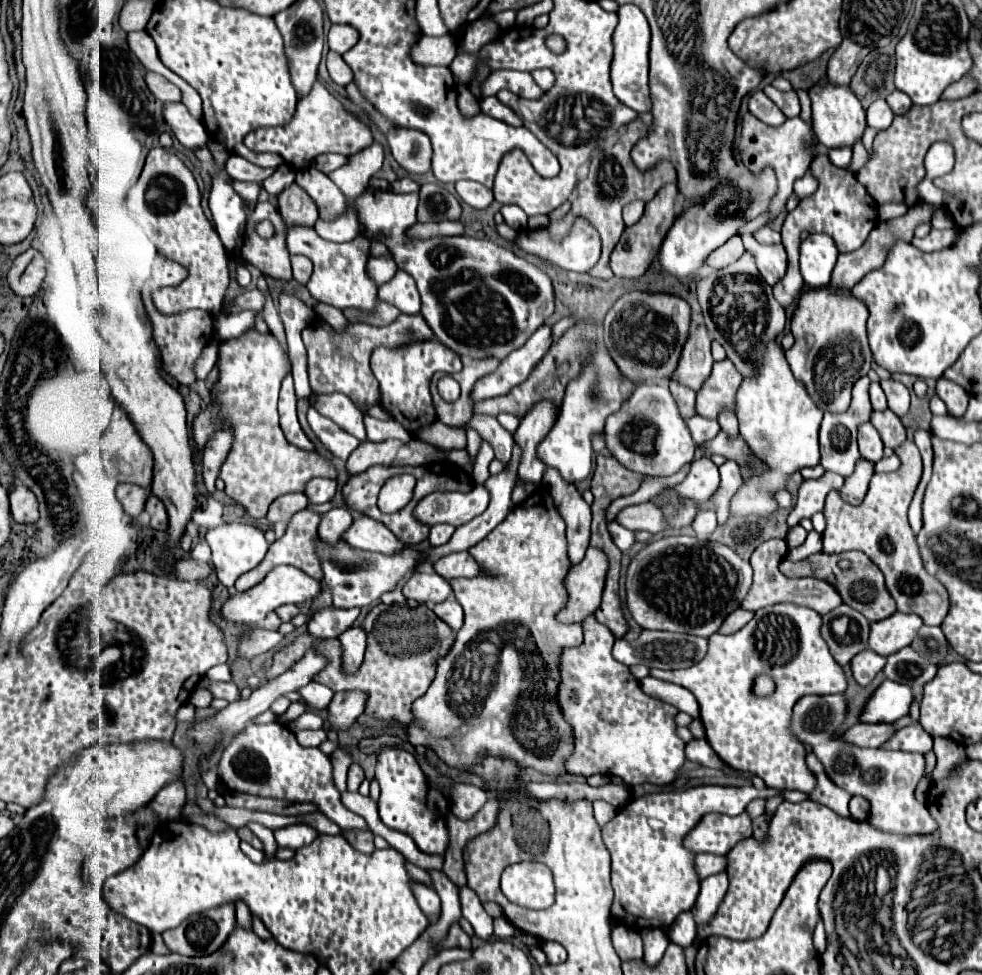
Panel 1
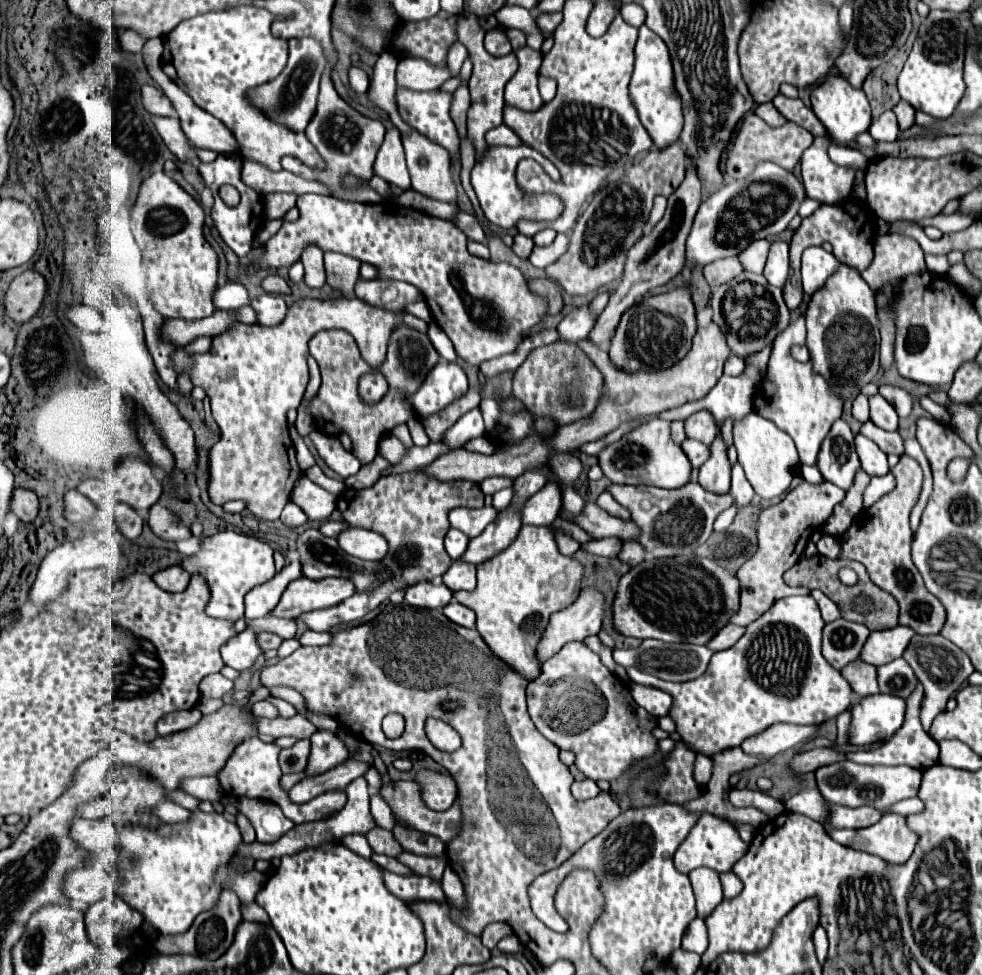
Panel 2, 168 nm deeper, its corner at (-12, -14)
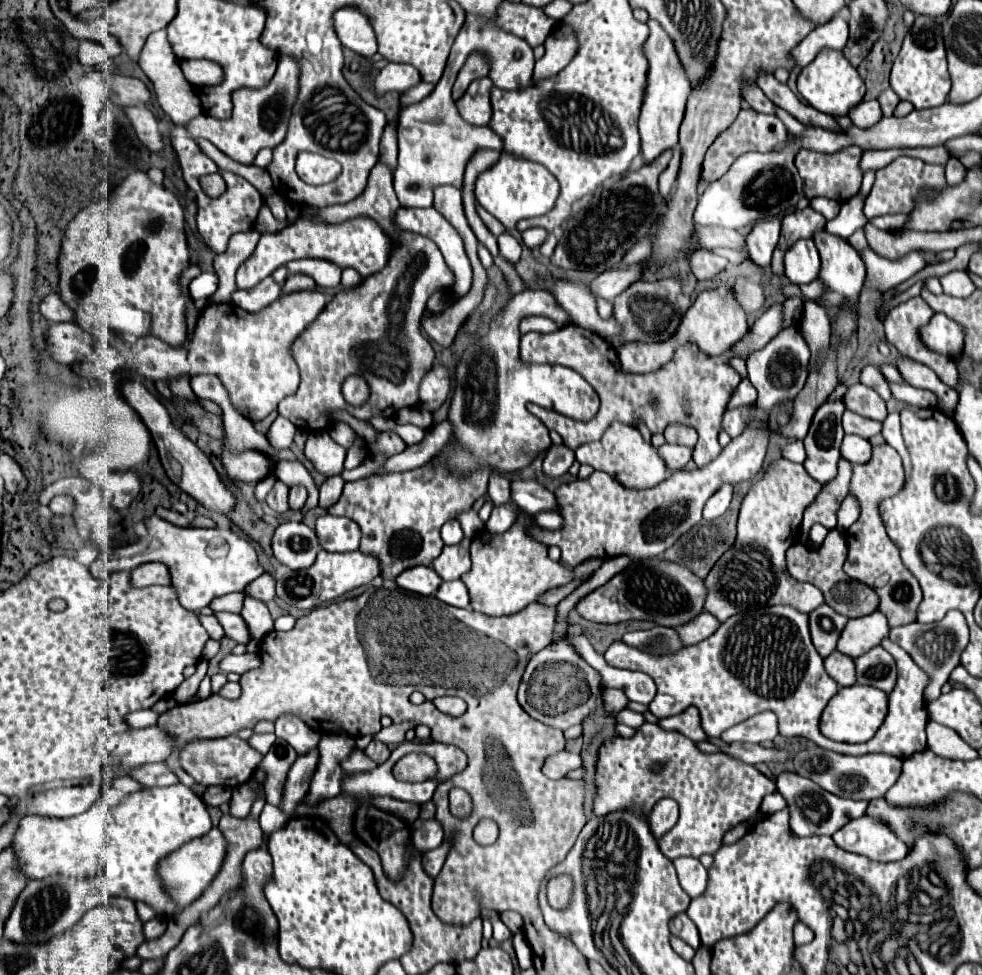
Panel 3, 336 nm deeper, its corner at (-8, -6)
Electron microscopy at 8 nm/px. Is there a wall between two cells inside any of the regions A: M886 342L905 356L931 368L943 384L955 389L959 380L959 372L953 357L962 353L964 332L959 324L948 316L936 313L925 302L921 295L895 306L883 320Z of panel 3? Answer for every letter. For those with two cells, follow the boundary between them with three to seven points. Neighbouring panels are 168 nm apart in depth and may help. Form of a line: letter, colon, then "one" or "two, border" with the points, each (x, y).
A: two, border (935, 312), (919, 331), (920, 337), (927, 346), (952, 358)

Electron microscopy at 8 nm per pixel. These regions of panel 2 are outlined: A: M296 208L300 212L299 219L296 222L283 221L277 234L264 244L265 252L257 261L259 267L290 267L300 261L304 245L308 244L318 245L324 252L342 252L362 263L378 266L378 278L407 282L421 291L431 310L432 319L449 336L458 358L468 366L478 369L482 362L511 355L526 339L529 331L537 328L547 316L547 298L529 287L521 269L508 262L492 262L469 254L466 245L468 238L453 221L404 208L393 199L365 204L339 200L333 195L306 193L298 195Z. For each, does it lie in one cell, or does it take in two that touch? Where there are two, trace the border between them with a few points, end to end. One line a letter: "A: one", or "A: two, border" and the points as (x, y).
A: one

